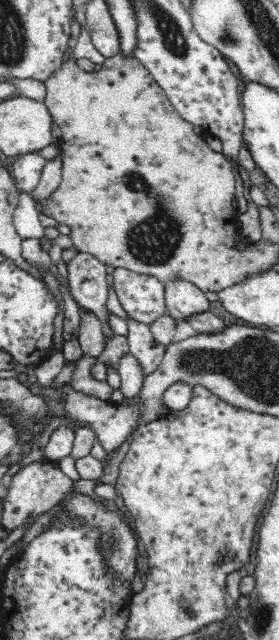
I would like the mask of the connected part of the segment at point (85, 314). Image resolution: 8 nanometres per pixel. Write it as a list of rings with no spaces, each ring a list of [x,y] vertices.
[[[82,308],[80,311],[81,325],[79,332],[80,359],[98,359],[103,354],[105,343],[101,322],[91,311]]]

